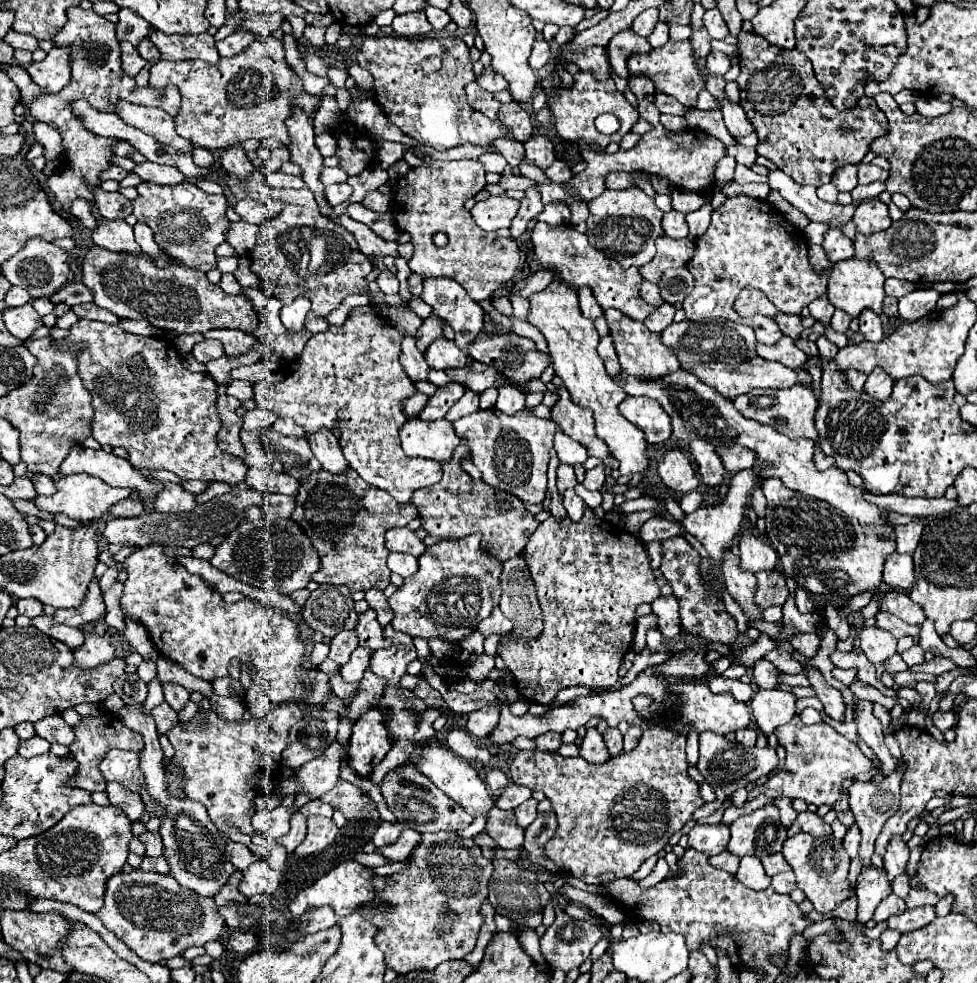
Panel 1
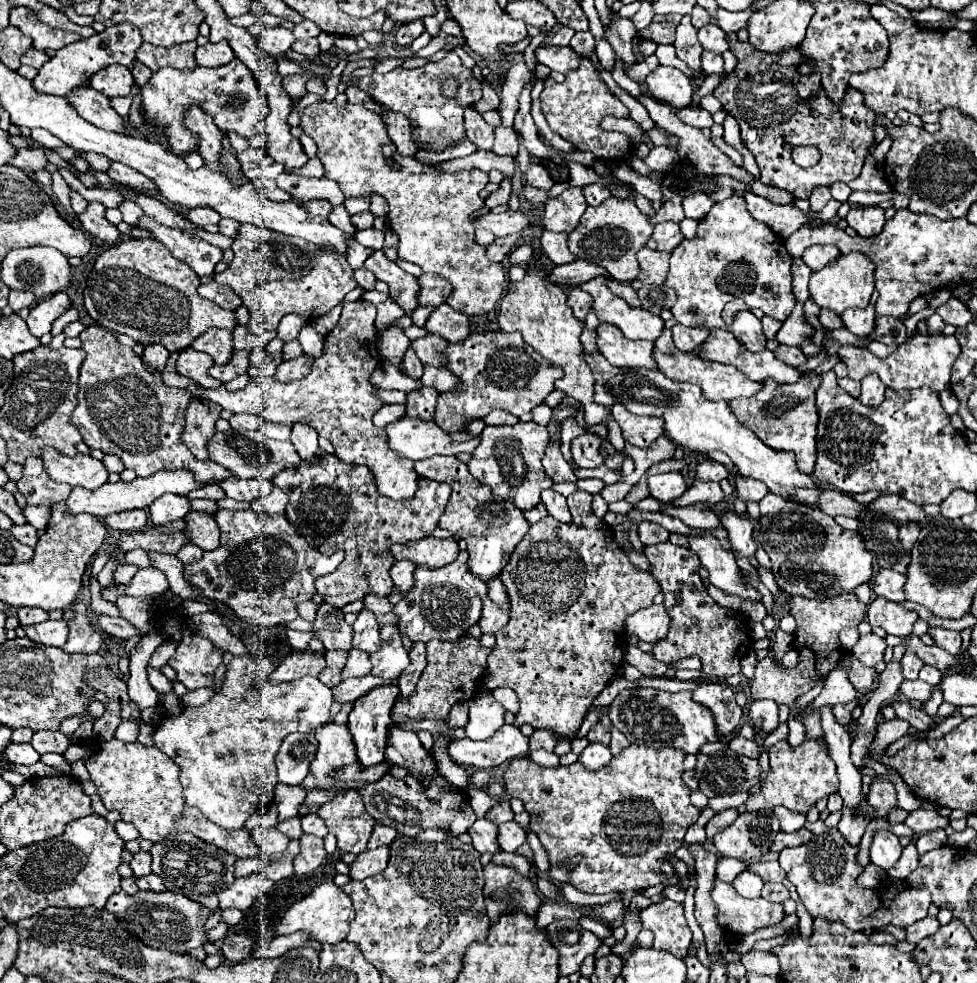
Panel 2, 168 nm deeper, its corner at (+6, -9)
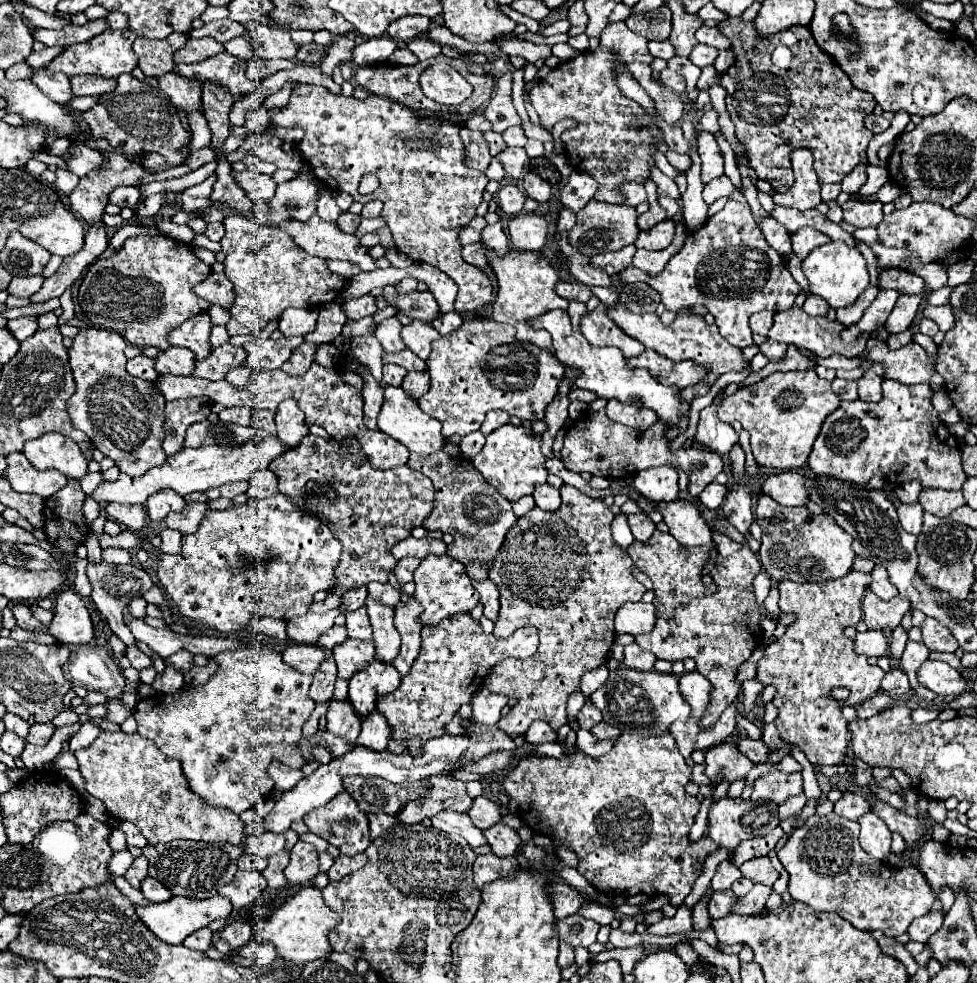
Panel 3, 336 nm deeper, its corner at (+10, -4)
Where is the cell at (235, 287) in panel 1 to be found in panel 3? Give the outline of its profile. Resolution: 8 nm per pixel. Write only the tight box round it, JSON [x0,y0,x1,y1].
[195,273,235,309]

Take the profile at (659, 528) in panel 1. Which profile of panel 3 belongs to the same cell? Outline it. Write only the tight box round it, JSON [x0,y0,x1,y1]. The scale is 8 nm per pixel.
[629,513,655,541]

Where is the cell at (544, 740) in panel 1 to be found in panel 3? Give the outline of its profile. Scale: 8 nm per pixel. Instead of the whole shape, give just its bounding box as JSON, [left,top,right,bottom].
[525,721,557,745]

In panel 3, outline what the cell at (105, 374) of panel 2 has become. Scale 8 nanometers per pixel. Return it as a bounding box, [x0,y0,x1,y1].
[67,327,167,477]

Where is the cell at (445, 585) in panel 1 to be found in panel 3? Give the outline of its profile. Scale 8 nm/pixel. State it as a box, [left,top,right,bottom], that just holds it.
[415,555,479,627]

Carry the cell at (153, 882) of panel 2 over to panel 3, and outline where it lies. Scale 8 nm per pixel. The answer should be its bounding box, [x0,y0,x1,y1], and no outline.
[141,877,171,903]

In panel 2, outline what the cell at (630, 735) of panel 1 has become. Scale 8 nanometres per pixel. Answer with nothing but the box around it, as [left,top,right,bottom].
[609,728,629,756]

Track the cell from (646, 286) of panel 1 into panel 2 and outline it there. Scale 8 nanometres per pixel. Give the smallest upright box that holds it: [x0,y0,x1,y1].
[607,280,639,306]

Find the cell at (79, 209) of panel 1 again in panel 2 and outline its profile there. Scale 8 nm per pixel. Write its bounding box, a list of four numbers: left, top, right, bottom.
[51,172,77,218]

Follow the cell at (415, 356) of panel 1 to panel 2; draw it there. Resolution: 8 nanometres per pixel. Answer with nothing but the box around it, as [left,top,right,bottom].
[377,328,409,366]

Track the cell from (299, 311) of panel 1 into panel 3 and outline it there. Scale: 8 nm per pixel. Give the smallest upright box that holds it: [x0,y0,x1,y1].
[279,307,319,337]

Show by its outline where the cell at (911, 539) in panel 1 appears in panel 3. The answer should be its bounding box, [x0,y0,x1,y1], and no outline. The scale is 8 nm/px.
[897,505,923,535]

